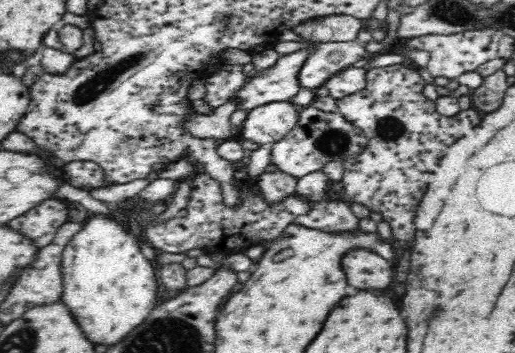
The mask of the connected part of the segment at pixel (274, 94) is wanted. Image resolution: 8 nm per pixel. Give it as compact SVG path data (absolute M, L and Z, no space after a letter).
M305 47L291 54L280 55L271 68L250 78L252 71L246 78L244 88L236 95L243 102L239 108L250 111L256 106L288 101L296 96L303 89L299 72L311 53L311 49Z

